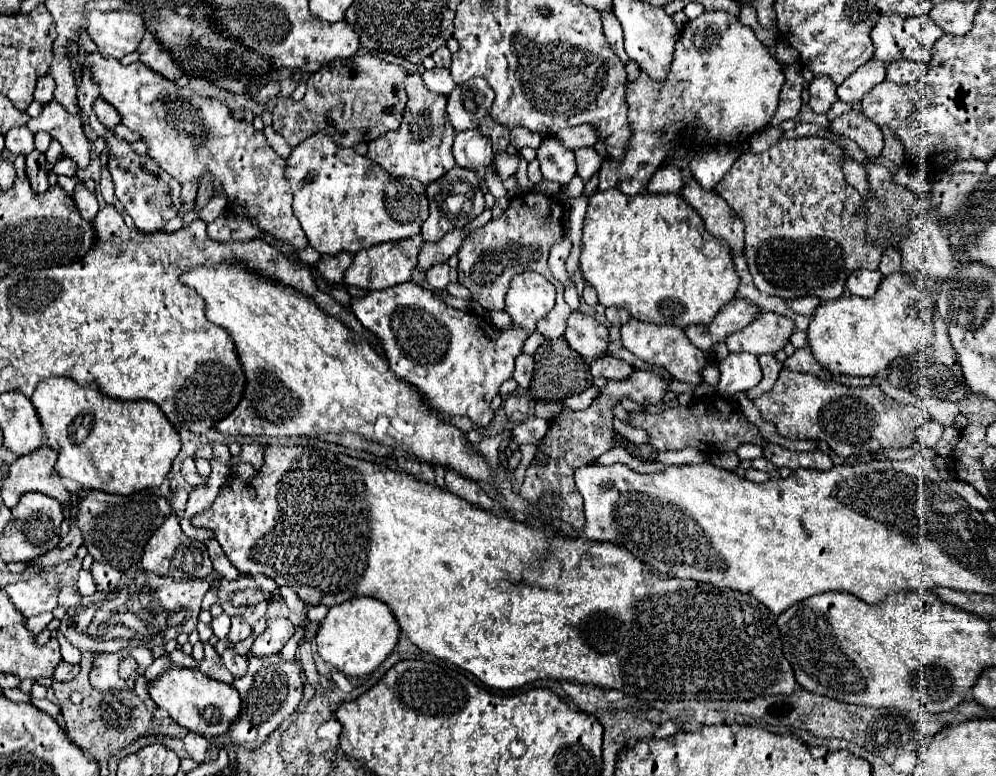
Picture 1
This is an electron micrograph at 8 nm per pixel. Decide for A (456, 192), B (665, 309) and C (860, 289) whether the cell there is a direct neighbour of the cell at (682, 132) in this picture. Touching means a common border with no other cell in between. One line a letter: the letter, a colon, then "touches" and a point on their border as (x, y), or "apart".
A: apart
B: touches (621, 192)
C: apart

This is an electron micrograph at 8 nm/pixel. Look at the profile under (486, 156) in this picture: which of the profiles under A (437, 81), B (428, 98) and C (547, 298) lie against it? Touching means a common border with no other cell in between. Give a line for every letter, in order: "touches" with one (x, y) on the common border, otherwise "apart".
A: apart
B: touches (452, 147)
C: apart

